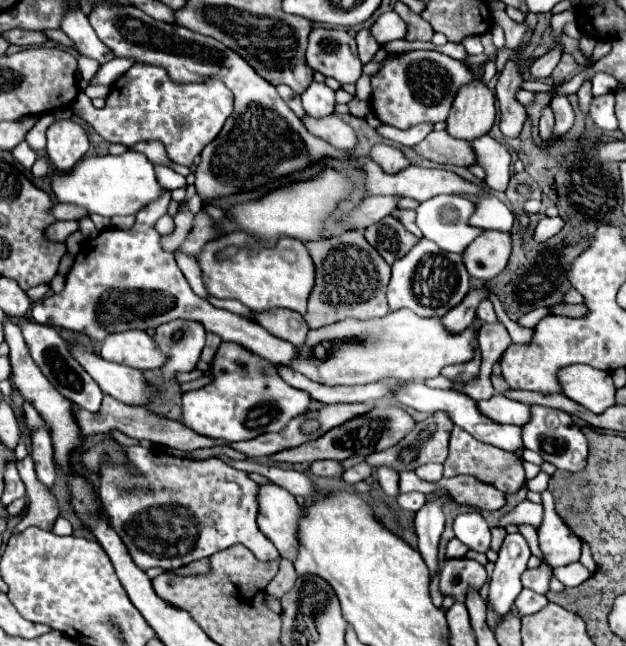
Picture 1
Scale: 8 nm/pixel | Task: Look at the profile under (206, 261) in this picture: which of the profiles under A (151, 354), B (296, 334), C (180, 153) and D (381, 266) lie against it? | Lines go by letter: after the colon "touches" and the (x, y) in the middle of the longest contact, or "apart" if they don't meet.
A: apart
B: touches (279, 308)
C: apart
D: touches (315, 275)

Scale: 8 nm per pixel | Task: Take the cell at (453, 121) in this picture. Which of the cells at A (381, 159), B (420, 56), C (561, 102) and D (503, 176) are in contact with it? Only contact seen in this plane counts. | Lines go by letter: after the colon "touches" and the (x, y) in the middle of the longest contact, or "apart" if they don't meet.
A: apart
B: touches (455, 96)
C: apart
D: touches (479, 138)

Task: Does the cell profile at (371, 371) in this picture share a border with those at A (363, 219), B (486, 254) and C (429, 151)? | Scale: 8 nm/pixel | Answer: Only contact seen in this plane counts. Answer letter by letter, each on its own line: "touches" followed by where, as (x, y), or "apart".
A: apart
B: apart
C: apart

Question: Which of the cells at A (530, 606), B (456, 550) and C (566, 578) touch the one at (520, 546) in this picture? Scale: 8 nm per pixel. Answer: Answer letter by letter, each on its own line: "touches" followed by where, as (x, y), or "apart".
A: touches (518, 595)
B: apart
C: apart

